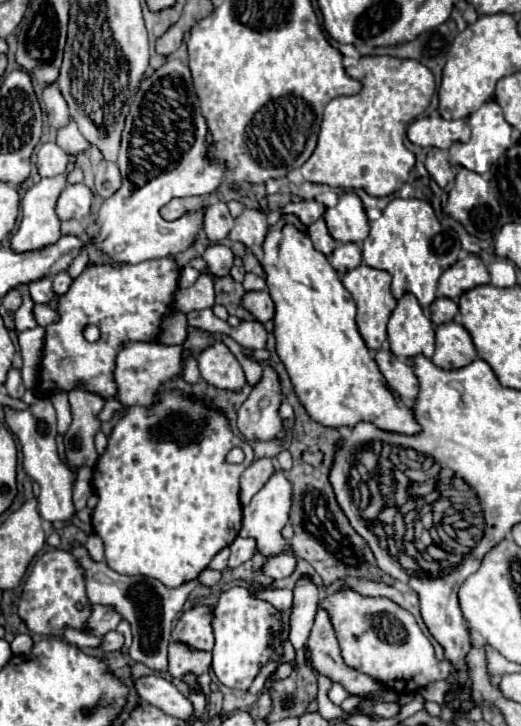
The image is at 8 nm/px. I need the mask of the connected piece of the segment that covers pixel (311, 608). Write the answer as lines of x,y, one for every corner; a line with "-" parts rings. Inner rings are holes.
300,576
294,586
294,606
288,632
288,640
296,650
296,666
304,666
304,644
310,636
318,602
320,588
310,580
310,576

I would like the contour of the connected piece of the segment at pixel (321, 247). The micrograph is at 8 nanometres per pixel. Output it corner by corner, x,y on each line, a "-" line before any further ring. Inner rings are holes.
320,218
318,222
314,222
310,228
308,228
308,234
314,242
314,248
318,252
322,252
324,256
330,256
332,250
336,248
336,240
330,236
330,232
326,230
326,222

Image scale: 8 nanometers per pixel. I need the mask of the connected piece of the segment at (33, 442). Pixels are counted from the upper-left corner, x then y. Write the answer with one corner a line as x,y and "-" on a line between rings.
42,398
36,404
32,404
26,410
14,410
4,408
6,412
6,424
10,430
20,438
22,454
24,454
24,470
26,474
40,484
40,496
38,496
38,512
44,520
70,520
74,514
72,504
72,486
76,476
64,466
58,458
56,450
56,410
50,402
50,398

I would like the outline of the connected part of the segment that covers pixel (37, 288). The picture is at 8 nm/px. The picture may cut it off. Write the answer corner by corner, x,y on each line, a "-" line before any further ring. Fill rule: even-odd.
44,278
40,282
32,282
30,284
30,296
36,304
48,304
50,300
54,300
54,290
52,290
52,280

